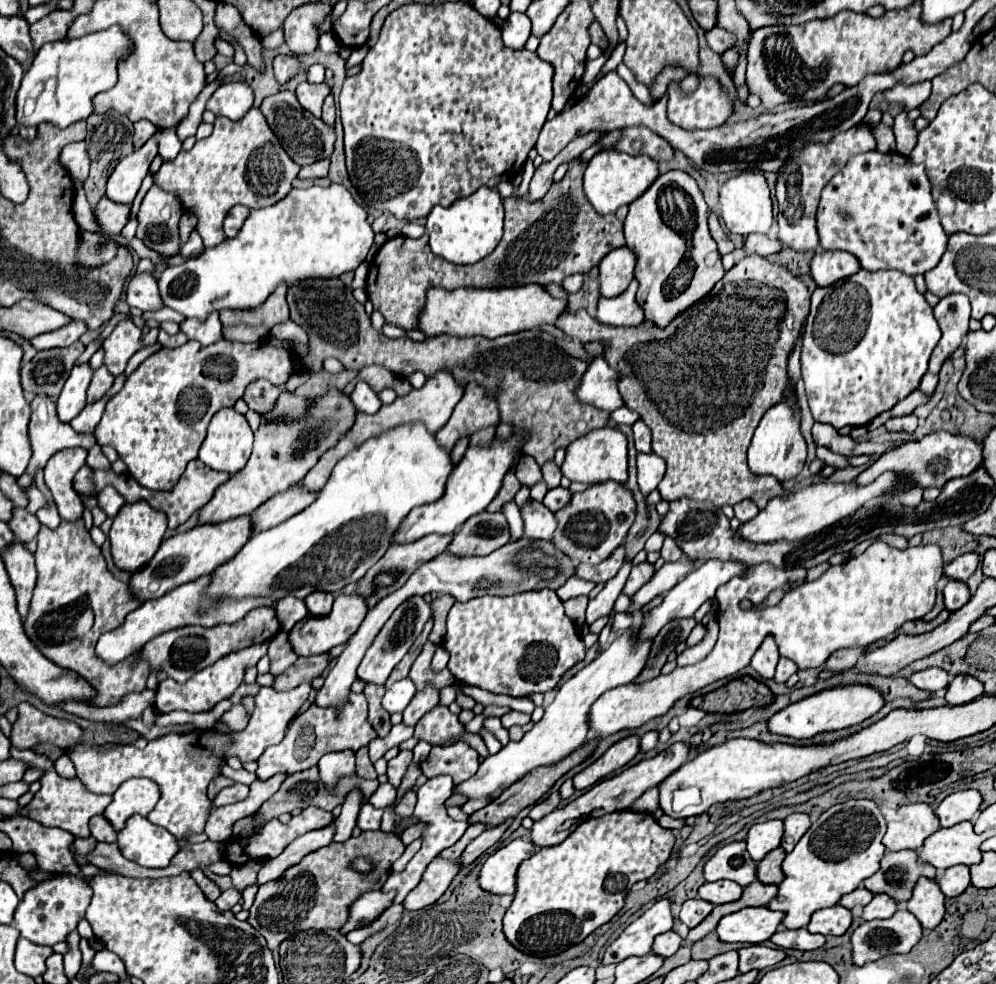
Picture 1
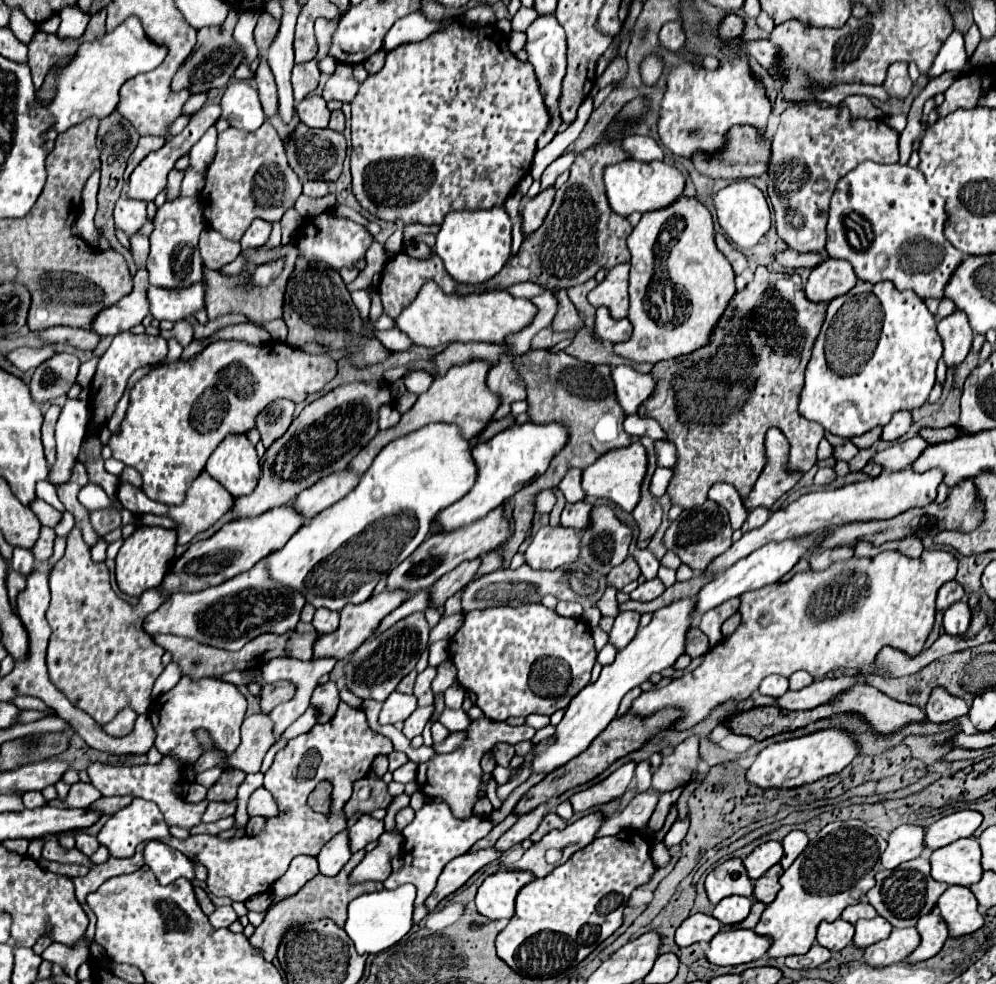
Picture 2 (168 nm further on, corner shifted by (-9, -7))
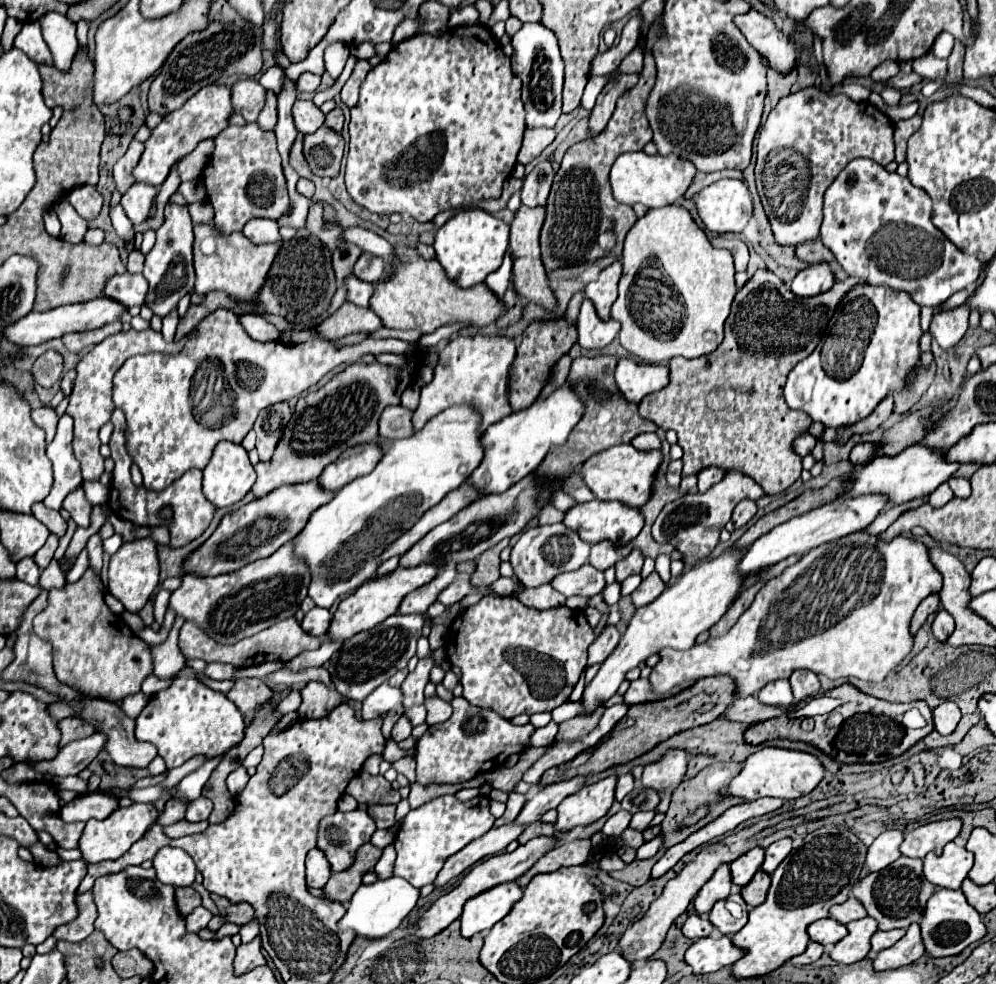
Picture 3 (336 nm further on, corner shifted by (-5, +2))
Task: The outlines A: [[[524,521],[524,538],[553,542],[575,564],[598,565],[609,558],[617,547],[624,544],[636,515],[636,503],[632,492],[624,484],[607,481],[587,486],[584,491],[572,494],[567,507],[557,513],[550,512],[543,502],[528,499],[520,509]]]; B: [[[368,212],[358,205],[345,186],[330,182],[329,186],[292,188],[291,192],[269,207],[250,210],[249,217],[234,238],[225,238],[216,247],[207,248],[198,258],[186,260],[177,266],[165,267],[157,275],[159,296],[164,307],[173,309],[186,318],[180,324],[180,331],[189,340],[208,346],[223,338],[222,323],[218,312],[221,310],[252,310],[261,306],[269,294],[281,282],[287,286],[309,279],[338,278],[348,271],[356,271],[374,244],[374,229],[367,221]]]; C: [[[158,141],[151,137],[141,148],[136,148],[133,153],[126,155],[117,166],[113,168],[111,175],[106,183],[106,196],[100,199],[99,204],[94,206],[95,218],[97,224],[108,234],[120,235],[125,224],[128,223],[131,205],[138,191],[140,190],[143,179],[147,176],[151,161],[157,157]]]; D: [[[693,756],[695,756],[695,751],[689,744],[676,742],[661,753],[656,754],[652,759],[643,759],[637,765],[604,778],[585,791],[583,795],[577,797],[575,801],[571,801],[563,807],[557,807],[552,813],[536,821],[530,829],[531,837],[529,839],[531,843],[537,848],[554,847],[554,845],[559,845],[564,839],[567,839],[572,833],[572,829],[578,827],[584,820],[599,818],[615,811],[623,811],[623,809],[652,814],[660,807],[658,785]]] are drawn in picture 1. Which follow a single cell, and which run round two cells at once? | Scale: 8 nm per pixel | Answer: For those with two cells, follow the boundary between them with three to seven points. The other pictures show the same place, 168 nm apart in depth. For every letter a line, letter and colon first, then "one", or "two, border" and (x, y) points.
A: two, border (554, 513), (557, 526), (553, 531), (553, 541)
B: two, border (217, 312), (213, 310), (203, 319), (186, 318)
C: two, border (106, 195), (115, 202), (130, 206)
D: two, border (657, 786), (651, 786), (645, 790), (628, 808)

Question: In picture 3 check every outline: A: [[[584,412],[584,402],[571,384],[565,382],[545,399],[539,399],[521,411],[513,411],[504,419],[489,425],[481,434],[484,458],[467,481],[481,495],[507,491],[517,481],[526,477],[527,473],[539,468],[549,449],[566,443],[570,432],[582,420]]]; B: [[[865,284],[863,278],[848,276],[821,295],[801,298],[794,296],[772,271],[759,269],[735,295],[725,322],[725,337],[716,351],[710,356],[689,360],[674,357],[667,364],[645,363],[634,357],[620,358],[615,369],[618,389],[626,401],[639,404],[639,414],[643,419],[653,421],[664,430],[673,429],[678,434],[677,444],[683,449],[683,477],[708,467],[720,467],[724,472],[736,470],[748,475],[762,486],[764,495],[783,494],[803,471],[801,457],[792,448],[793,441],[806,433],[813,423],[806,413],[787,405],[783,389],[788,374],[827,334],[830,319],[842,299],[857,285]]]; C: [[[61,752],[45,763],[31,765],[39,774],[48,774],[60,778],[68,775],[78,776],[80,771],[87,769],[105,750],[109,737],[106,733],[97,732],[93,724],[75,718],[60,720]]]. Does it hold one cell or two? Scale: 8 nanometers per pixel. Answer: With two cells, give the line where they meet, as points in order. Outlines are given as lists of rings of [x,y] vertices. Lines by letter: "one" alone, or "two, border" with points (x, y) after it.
A: one
B: two, border (668, 363), (668, 383), (658, 390), (650, 392), (639, 404)
C: two, border (97, 732), (84, 738), (74, 739), (61, 748)

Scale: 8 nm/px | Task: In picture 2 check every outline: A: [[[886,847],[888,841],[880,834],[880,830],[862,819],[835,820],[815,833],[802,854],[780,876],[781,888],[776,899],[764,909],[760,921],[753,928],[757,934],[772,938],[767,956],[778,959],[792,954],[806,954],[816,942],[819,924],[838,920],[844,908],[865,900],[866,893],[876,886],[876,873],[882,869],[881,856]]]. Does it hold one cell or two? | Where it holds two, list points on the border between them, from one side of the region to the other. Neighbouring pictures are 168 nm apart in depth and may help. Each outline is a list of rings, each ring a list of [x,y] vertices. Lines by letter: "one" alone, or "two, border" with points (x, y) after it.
A: one

